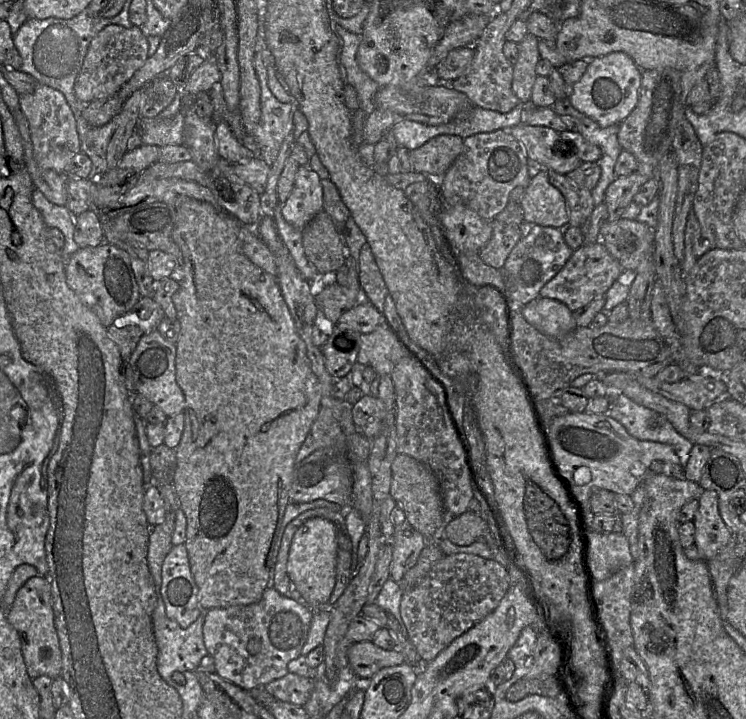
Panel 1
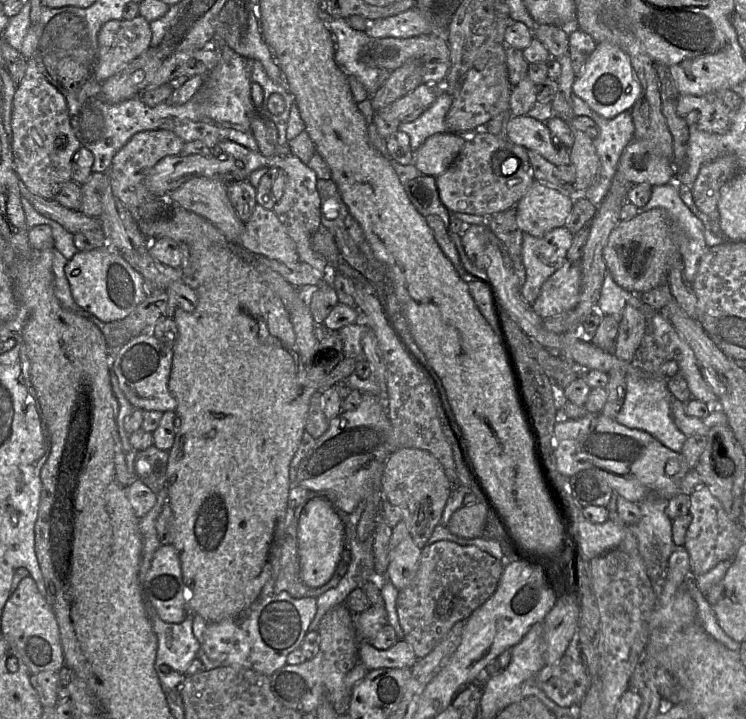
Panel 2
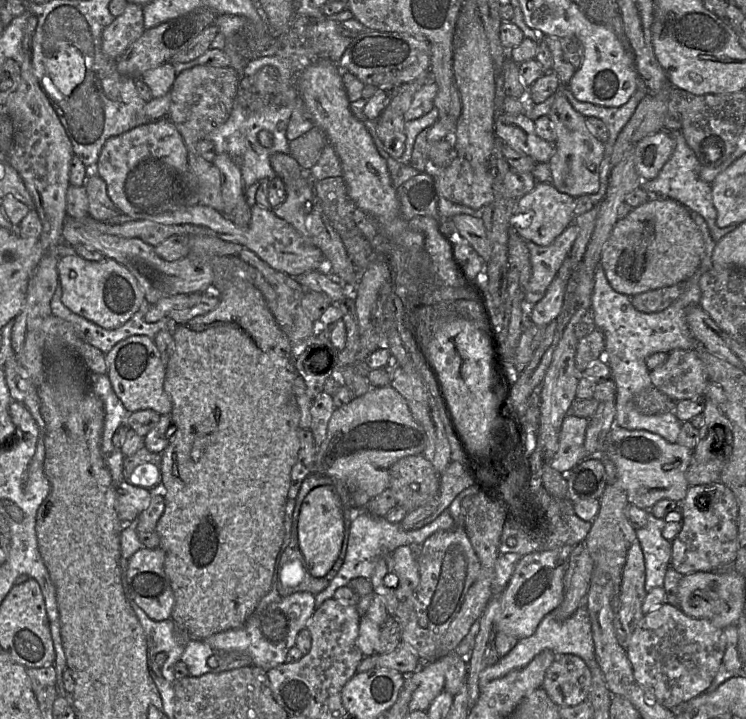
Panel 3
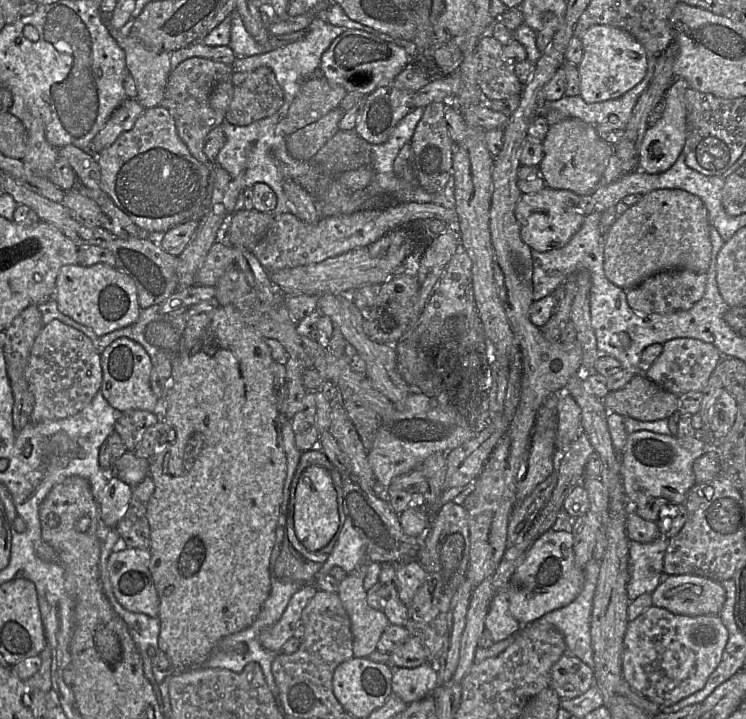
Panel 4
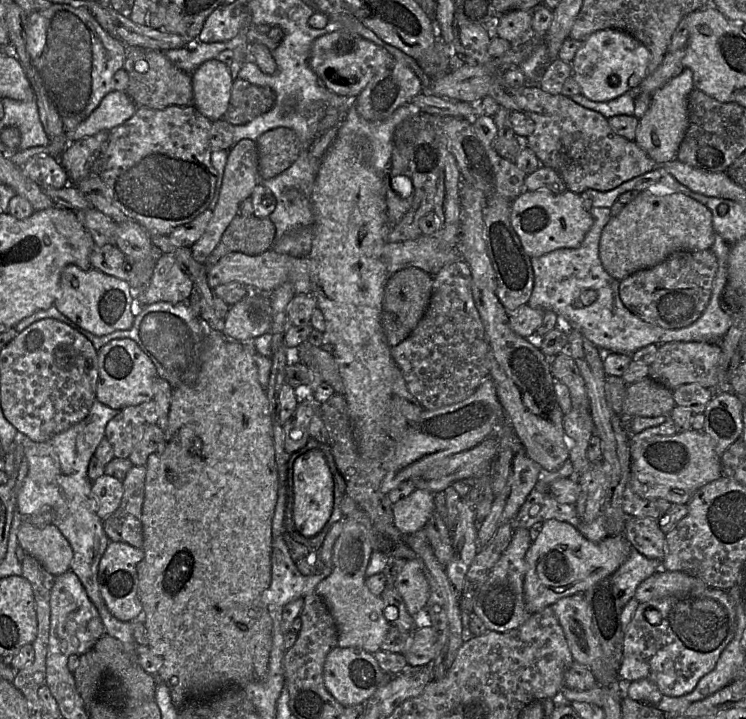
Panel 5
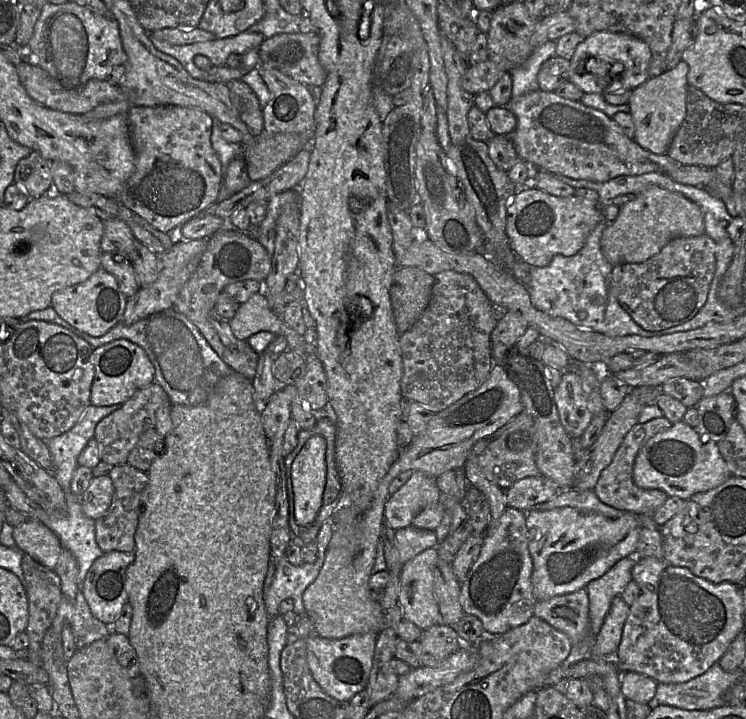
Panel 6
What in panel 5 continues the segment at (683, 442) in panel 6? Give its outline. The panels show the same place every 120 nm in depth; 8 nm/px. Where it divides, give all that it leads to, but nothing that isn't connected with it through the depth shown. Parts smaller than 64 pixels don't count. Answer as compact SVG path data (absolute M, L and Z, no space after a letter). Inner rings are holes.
M690 429L674 435L655 435L632 444L628 485L644 499L665 499L672 504L688 504L693 494L704 485L723 476L721 455L716 453L713 440L704 431Z

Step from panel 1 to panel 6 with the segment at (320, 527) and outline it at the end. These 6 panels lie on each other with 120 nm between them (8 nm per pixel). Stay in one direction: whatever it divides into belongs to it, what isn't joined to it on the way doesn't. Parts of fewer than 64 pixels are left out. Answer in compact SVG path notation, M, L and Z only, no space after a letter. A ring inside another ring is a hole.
M320 435L307 440L291 466L294 516L299 526L310 525L323 505L327 465L326 442Z

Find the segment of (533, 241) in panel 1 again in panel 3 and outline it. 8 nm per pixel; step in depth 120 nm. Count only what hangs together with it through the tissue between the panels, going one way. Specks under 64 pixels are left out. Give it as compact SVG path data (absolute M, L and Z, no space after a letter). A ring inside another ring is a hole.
M572 222L550 245L540 246L526 240L531 263L531 276L525 291L528 307L544 297L564 260L570 256L578 232L576 222Z

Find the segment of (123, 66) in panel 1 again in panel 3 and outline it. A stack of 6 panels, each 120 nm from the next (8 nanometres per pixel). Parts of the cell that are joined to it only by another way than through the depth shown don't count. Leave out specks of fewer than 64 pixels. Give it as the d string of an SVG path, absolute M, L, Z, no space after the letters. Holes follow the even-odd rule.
M128 3L125 11L104 28L102 52L111 60L117 60L125 50L145 31L142 6Z

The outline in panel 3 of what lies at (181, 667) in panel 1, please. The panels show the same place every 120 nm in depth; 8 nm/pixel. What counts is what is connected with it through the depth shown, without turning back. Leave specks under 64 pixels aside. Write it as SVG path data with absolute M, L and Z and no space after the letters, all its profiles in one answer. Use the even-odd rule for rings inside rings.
M130 601L130 604L143 627L147 640L147 652L150 653L153 666L156 666L156 656L164 653L166 661L161 668L161 673L168 682L174 683L176 681L174 665L180 661L186 644L191 641L188 633L172 619L155 621L133 601Z

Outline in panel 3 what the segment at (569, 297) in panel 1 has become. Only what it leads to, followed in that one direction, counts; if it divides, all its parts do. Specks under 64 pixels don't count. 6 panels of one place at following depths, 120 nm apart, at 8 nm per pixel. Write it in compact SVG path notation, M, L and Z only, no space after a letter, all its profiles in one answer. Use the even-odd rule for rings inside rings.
M557 275L544 297L535 305L528 307L527 318L531 324L545 326L559 316L564 303L566 287L567 283Z

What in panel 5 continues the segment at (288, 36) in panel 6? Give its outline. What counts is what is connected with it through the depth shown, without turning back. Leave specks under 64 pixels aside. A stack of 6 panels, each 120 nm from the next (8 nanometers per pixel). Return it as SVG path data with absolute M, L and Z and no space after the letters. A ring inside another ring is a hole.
M333 31L318 37L312 44L309 65L324 86L336 95L354 100L380 72L394 62L394 57L385 49L356 33Z

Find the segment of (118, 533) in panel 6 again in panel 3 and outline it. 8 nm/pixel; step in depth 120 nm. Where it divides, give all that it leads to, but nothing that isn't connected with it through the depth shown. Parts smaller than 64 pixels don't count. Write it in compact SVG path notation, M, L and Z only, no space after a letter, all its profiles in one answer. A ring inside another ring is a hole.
M160 487L151 490L149 506L136 519L136 532L143 548L155 549L160 545L157 524L165 510L165 499Z

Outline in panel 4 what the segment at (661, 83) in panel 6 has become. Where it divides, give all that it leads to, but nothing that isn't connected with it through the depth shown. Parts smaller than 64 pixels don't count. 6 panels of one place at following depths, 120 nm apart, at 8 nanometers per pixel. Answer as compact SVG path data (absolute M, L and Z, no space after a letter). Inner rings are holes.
M675 78L667 88L663 98L665 103L663 114L656 123L649 125L643 137L639 153L639 170L650 174L664 172L682 153L686 140L685 92L688 88L688 82L683 78Z

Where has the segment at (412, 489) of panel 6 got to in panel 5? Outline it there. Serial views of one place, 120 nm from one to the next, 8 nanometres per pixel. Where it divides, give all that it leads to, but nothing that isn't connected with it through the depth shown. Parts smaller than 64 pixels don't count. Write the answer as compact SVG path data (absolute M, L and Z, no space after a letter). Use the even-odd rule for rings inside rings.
M415 489L410 495L392 505L393 524L402 534L424 529L435 511L434 493Z

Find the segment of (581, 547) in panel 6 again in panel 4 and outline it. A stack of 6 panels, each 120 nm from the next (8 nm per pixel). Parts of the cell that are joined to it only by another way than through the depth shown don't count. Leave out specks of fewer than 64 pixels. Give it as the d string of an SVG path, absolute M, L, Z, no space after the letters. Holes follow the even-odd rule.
M550 529L534 543L525 560L510 579L507 587L510 613L522 626L530 624L546 613L571 603L582 590L584 580L584 569L578 566L575 560L572 533Z

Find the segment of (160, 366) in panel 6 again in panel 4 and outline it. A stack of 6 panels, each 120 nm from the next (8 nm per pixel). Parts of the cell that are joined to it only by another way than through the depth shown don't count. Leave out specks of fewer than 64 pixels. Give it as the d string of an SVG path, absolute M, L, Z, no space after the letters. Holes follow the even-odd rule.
M52 297L45 303L38 305L38 307L42 314L42 321L44 325L48 324L53 320L59 320L69 326L76 328L77 330L83 332L88 338L90 338L96 351L99 354L102 354L103 351L115 340L126 337L141 344L150 355L152 363L163 362L164 360L173 361L174 357L179 351L182 335L188 322L187 310L174 311L165 314L161 312L161 305L153 305L149 308L141 309L140 315L134 324L115 330L109 334L98 336L90 328L81 325L80 323L77 323L69 316L61 313L58 310L57 301L55 300L55 297Z

